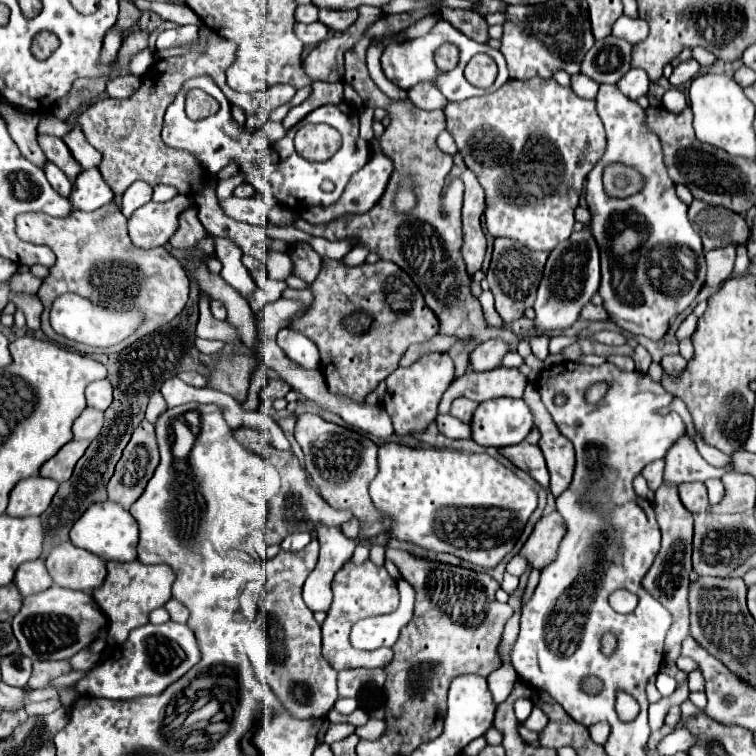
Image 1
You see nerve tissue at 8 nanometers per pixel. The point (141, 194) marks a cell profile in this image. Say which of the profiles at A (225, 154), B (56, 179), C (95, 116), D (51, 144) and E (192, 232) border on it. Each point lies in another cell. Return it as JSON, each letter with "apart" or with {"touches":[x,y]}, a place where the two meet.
{"A":"apart","B":"apart","C":{"touches":[134,182]},"D":"apart","E":"apart"}

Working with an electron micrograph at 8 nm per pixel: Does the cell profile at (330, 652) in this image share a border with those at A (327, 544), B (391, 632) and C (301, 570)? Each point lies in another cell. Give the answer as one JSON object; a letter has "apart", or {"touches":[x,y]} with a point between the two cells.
{"A":{"touches":[331,583]},"B":{"touches":[374,615]},"C":{"touches":[322,654]}}

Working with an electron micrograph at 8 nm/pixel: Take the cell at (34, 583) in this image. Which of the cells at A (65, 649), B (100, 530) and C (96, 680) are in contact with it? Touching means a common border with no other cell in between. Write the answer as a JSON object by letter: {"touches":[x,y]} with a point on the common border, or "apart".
{"A":{"touches":[39,591]},"B":"apart","C":"apart"}

